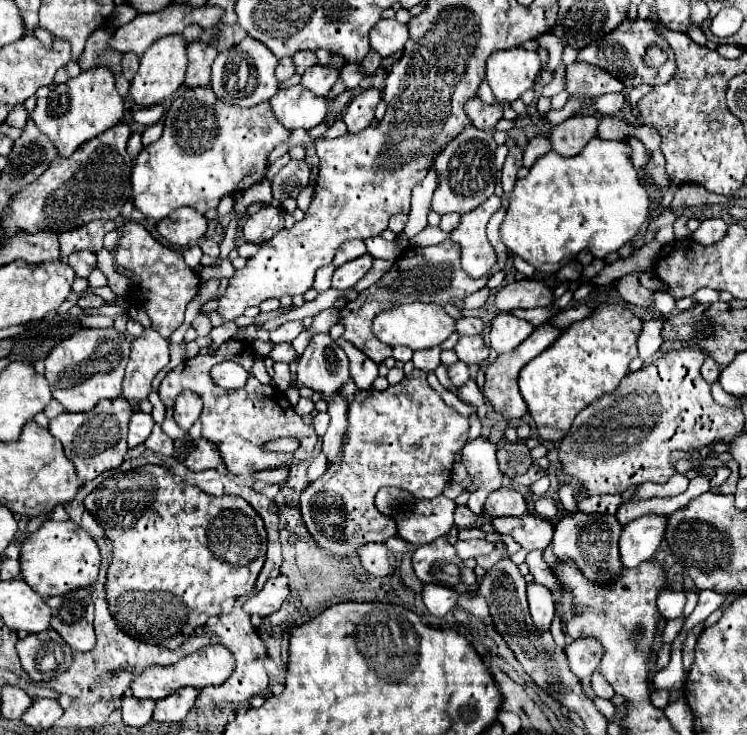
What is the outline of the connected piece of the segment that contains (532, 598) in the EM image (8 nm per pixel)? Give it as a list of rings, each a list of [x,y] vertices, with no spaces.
[[[528,583],[526,595],[528,595],[528,603],[530,603],[530,615],[536,623],[536,627],[542,631],[548,631],[552,617],[554,617],[554,601],[552,601],[550,589],[544,585],[538,585],[538,583]]]

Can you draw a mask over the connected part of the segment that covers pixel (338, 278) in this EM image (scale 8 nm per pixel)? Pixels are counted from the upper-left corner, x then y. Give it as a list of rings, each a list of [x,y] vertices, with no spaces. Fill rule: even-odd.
[[[366,253],[360,259],[348,261],[346,265],[336,267],[334,277],[332,277],[332,287],[334,289],[350,289],[358,279],[362,279],[366,275],[366,271],[372,267],[372,257]]]

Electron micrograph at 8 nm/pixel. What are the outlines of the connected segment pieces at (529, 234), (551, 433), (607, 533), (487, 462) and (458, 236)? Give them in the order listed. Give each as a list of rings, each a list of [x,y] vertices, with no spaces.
[[[594,137],[594,139],[588,143],[588,147],[586,147],[582,153],[578,153],[576,157],[562,157],[562,155],[558,155],[556,151],[550,151],[550,153],[546,153],[544,157],[540,157],[540,159],[530,167],[528,177],[518,179],[514,191],[508,195],[510,207],[508,207],[506,219],[504,219],[502,227],[500,227],[504,245],[506,245],[514,255],[522,257],[522,259],[528,261],[530,265],[534,265],[536,271],[542,271],[542,273],[556,273],[556,271],[560,271],[564,265],[568,265],[570,261],[574,261],[574,259],[578,257],[578,253],[584,251],[584,249],[588,249],[596,259],[602,259],[604,255],[608,255],[608,253],[612,253],[612,251],[618,251],[624,243],[632,241],[632,239],[636,237],[636,233],[642,229],[644,221],[648,221],[648,217],[650,217],[650,205],[652,205],[652,203],[650,203],[650,197],[648,197],[648,191],[646,191],[646,187],[642,185],[642,181],[640,181],[640,177],[638,177],[638,173],[636,173],[636,169],[634,169],[634,165],[632,165],[630,155],[632,155],[632,149],[630,149],[630,145],[628,145],[626,141],[602,141],[602,139]]]
[[[600,305],[588,319],[564,329],[552,347],[520,371],[520,393],[536,423],[540,439],[560,441],[584,407],[618,387],[622,377],[628,375],[630,361],[638,357],[636,341],[640,329],[642,319],[624,305]]]
[[[566,515],[554,527],[554,541],[552,551],[558,561],[572,561],[582,575],[592,581],[594,585],[606,587],[608,583],[616,581],[622,573],[622,561],[618,553],[618,539],[622,533],[622,525],[616,521],[614,515]]]
[[[484,437],[466,441],[462,449],[462,463],[468,469],[474,485],[478,485],[478,491],[472,493],[468,499],[468,509],[476,515],[484,515],[482,505],[486,497],[498,487],[502,487],[502,473],[498,469],[496,445]]]
[[[492,195],[470,215],[462,215],[460,225],[452,231],[452,241],[462,247],[462,267],[474,279],[482,277],[496,263],[494,249],[486,239],[486,223],[500,207],[500,197]]]

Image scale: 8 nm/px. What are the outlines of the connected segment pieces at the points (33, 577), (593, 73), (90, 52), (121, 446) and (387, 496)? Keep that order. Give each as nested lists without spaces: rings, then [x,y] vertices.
[[[46,519],[38,531],[34,531],[20,551],[22,579],[42,597],[64,595],[78,587],[92,587],[100,567],[100,551],[94,539],[76,523]]]
[[[578,63],[566,67],[566,91],[570,95],[604,95],[604,93],[620,93],[624,89],[624,83],[620,79],[614,79],[608,71],[602,71],[600,67],[590,67],[590,63]]]
[[[100,27],[92,33],[92,37],[86,43],[86,49],[82,51],[82,55],[78,57],[78,65],[82,67],[82,71],[90,69],[90,67],[98,67],[98,65],[106,65],[112,69],[116,79],[116,88],[122,98],[128,96],[131,82],[122,74],[122,53],[110,49],[110,39],[114,35],[114,29],[108,27]]]
[[[102,399],[90,413],[62,413],[54,417],[48,425],[48,431],[62,443],[66,457],[74,463],[76,475],[80,481],[90,481],[98,477],[102,471],[114,469],[124,461],[124,455],[128,451],[126,445],[126,433],[128,433],[128,421],[134,413],[134,407],[126,403],[126,399]]]
[[[382,487],[378,493],[376,493],[376,505],[378,505],[378,511],[382,511],[384,515],[390,515],[390,519],[396,521],[396,527],[398,527],[398,537],[404,539],[406,543],[412,543],[412,545],[426,545],[426,543],[432,543],[434,539],[438,537],[444,537],[452,525],[454,525],[454,501],[440,495],[440,497],[434,497],[430,501],[424,501],[424,499],[416,499],[410,497],[408,493],[404,491],[398,491],[396,493],[396,487]]]

